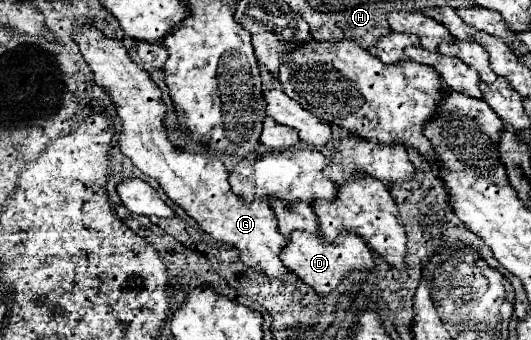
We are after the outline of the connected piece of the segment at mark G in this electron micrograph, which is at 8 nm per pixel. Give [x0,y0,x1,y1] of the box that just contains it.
[72,24,288,278]

